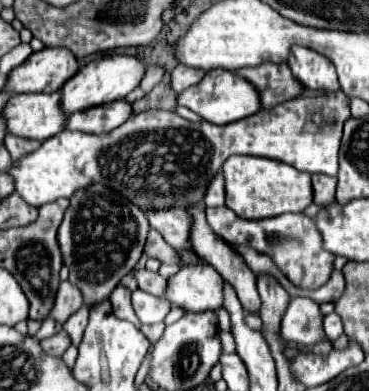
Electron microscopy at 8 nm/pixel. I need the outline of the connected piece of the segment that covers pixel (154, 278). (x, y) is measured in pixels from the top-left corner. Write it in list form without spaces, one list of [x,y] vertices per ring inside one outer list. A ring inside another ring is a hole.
[[[134,270],[134,278],[136,278],[136,282],[138,282],[138,288],[142,288],[144,292],[154,294],[154,296],[162,296],[162,294],[164,294],[166,280],[164,280],[158,272]]]

